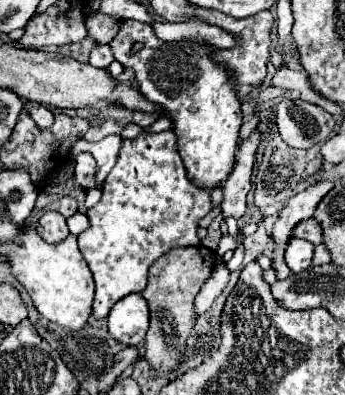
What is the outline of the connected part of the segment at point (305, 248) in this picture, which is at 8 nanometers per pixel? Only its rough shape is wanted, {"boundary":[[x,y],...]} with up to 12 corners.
{"boundary":[[290,238],[284,250],[294,272],[310,268],[314,244]]}

